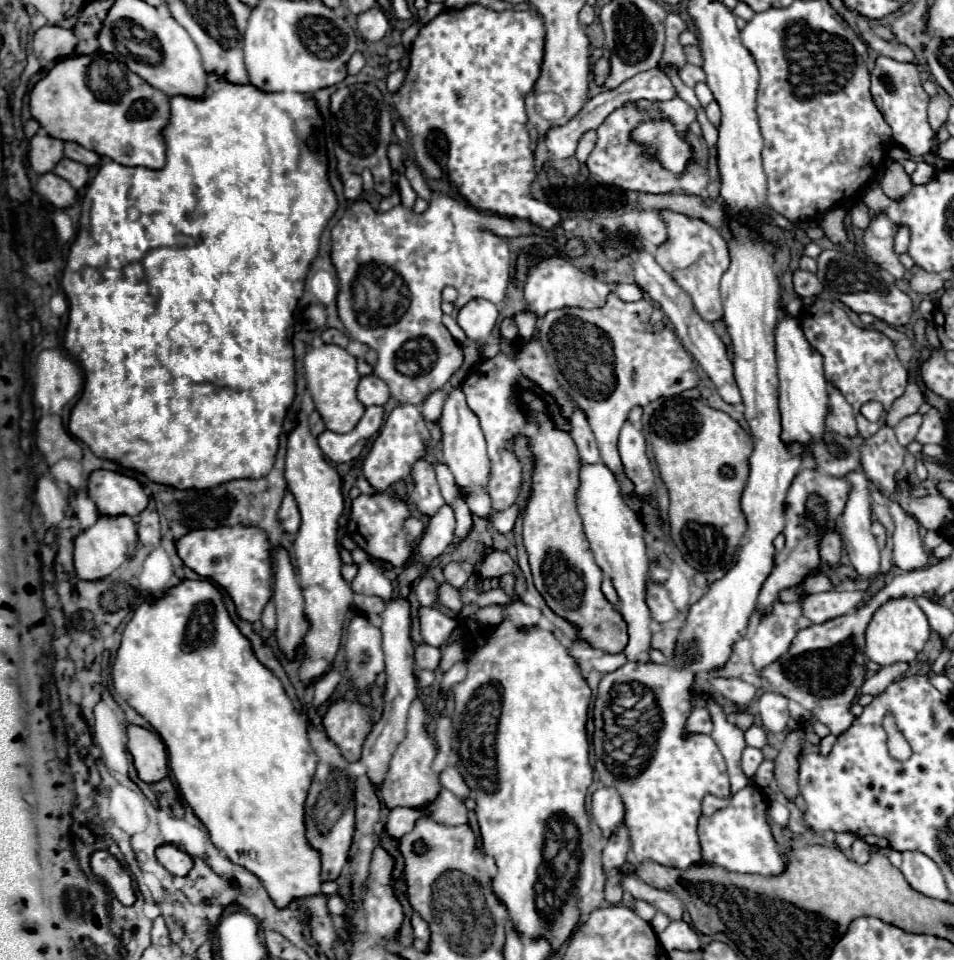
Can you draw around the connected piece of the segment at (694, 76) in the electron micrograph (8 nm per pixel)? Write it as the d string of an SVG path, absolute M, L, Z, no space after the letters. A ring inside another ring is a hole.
M685 64L685 66L683 66L683 70L679 70L679 78L681 78L685 84L689 84L689 86L695 86L697 82L705 80L705 74L703 74L703 70L701 70L699 66Z

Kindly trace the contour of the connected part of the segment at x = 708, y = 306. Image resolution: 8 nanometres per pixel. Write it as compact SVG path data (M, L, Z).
M661 210L661 218L669 226L669 238L657 246L655 260L677 280L677 284L693 298L697 312L707 320L715 322L723 318L719 282L723 272L729 268L729 250L725 238L719 234L717 228L709 226L703 220L689 218L671 210Z

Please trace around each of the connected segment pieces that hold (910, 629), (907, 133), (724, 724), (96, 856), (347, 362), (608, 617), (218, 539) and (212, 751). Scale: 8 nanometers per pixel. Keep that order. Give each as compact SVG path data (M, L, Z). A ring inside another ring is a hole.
M897 598L883 604L875 614L871 624L867 626L867 648L865 654L869 660L879 666L889 666L895 662L911 662L923 650L931 634L927 616L911 598Z
M879 56L875 60L875 68L871 70L871 96L885 122L893 130L895 142L905 148L911 156L925 156L937 144L935 132L927 120L927 104L929 94L921 86L921 74L913 62L897 62L887 56Z
M705 694L705 698L707 698L707 710L711 714L711 722L713 722L711 738L717 742L717 746L725 758L729 780L731 780L731 794L735 794L737 790L745 788L749 782L741 770L741 752L747 746L745 738L743 738L743 730L739 730L731 722L727 722L723 706L711 694Z
M95 850L89 856L89 864L95 876L99 876L115 894L115 898L125 904L131 906L135 902L135 892L131 886L131 878L129 874L123 870L123 866L117 862L115 856L111 856L107 850Z
M323 344L321 348L313 348L305 356L305 378L307 378L307 390L327 430L339 434L351 432L365 412L365 406L357 400L357 384L361 376L357 372L355 358L347 350L335 344Z
M531 390L521 392L521 402L531 410L529 422L537 422L535 424L537 432L535 432L535 436L531 436L531 450L537 458L535 472L533 472L533 492L527 500L525 516L523 516L523 542L527 548L527 556L529 556L533 584L539 590L539 594L543 596L543 600L547 602L547 606L557 616L567 620L577 630L577 636L581 640L589 642L593 648L599 648L609 654L623 652L623 648L627 644L627 626L625 626L621 614L607 602L607 598L601 592L603 572L595 564L587 536L583 534L583 522L579 518L579 512L575 510L575 494L579 488L579 466L581 466L575 442L571 440L571 436L567 432L555 428L553 420L547 416L547 404L535 392L531 392Z
M217 526L215 530L191 530L175 542L177 556L187 568L201 578L219 584L233 600L235 612L241 620L249 622L255 632L261 630L261 612L271 598L273 560L271 544L265 530L257 526Z
M185 580L181 582L179 586L171 588L163 598L159 600L153 600L153 598L147 598L133 614L133 618L129 620L129 624L125 626L125 632L123 632L123 640L121 640L121 646L119 646L119 652L117 652L117 660L113 664L113 670L111 670L111 676L113 676L113 686L115 690L127 700L127 704L137 712L141 714L155 730L157 734L163 738L165 746L167 746L167 754L169 754L169 768L173 764L173 776L175 776L175 782L179 786L179 792L183 796L183 800L187 802L187 806L193 810L193 814L205 824L209 836L211 836L211 842L223 850L227 854L227 858L233 862L233 864L239 864L243 868L247 868L249 872L253 872L265 886L265 890L269 892L271 900L275 902L275 906L287 906L293 898L305 898L305 896L313 896L313 894L319 894L321 892L321 854L319 850L315 850L309 842L307 842L307 836L305 836L305 798L307 798L307 790L311 786L311 778L315 774L315 766L317 766L317 754L315 750L311 750L311 744L309 744L309 738L307 738L307 716L301 716L297 714L297 710L293 708L289 696L285 694L281 682L277 676L273 676L271 670L267 670L253 654L251 650L251 644L249 640L239 632L239 628L233 624L233 620L229 618L229 612L223 604L223 598L221 598L221 592L211 584L211 582L205 582L205 580ZM199 606L205 606L205 616L211 616L213 620L213 626L215 626L215 632L213 632L213 640L211 644L207 646L199 646L199 648L187 648L183 644L185 640L185 630L187 630L187 622L189 618L193 618L197 612L199 612Z

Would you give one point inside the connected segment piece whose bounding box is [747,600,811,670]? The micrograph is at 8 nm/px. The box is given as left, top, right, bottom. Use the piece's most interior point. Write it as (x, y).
(770, 639)

